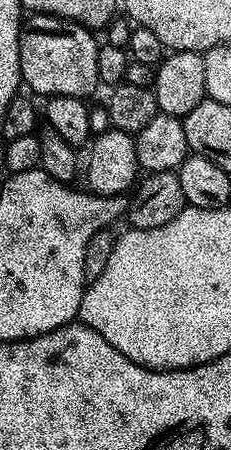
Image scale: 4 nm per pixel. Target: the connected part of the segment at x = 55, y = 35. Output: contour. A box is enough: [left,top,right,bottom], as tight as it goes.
[18,16,100,99]

